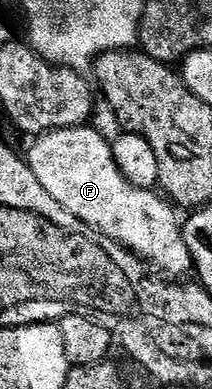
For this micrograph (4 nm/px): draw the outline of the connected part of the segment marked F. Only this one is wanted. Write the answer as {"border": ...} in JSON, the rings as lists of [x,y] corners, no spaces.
{"border":[[[91,127],[55,128],[34,137],[35,145],[25,152],[25,159],[33,174],[37,174],[37,182],[41,182],[41,186],[45,186],[45,190],[49,190],[49,194],[53,194],[53,198],[57,198],[57,202],[61,202],[61,206],[69,210],[69,214],[81,218],[81,222],[113,238],[148,265],[156,264],[160,273],[171,278],[186,277],[183,275],[187,271],[190,273],[193,265],[189,247],[183,237],[181,216],[178,216],[180,213],[158,191],[133,186],[133,182],[129,182],[117,166],[112,141],[106,140],[97,129]]]}

